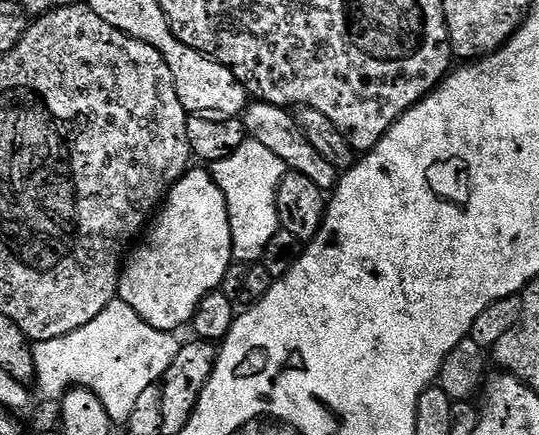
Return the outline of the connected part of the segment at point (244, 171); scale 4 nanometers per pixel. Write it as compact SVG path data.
M247 140L239 148L235 148L231 156L212 163L213 180L225 197L231 222L234 263L260 263L263 248L267 248L271 236L275 236L281 225L277 215L277 189L285 172L283 160L279 160L275 152L252 140Z

